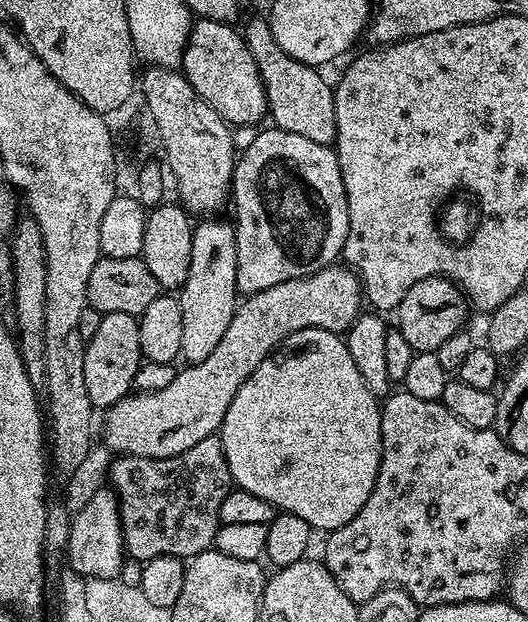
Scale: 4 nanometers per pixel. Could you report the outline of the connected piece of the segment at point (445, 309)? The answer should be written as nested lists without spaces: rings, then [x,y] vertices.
[[[447,277],[420,279],[420,283],[416,283],[416,287],[412,287],[412,291],[408,291],[398,304],[396,329],[404,335],[404,339],[408,339],[415,353],[437,353],[445,341],[463,332],[466,309],[468,302],[461,288]]]

